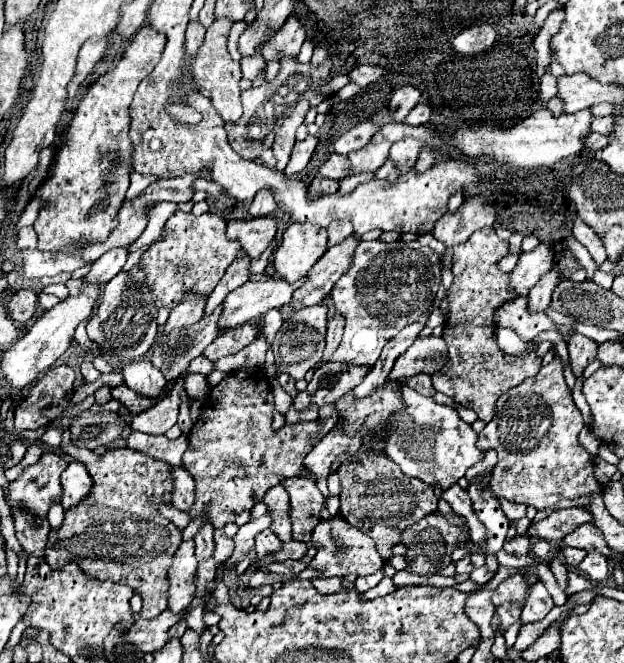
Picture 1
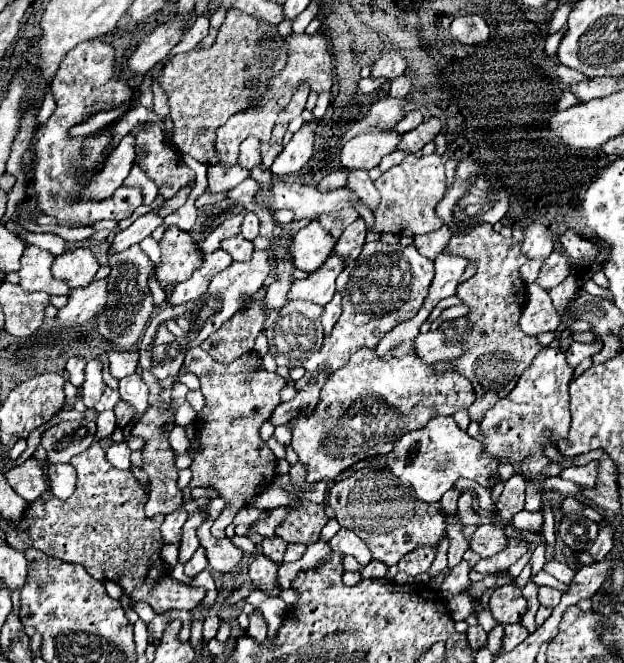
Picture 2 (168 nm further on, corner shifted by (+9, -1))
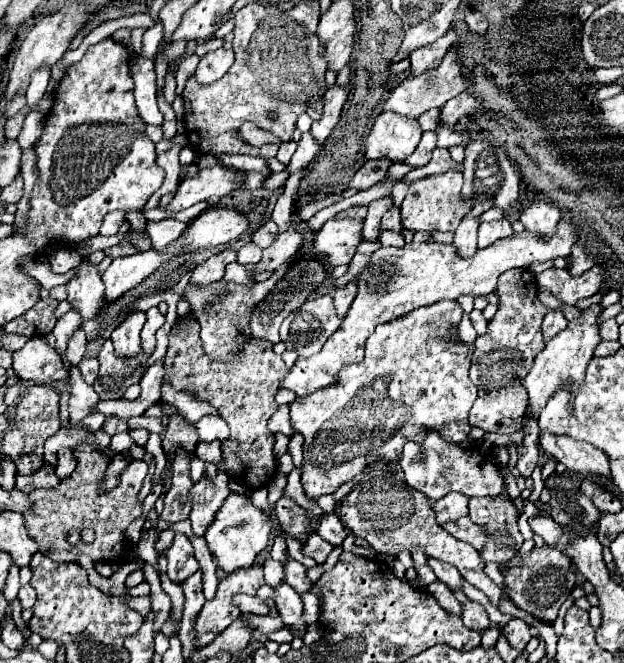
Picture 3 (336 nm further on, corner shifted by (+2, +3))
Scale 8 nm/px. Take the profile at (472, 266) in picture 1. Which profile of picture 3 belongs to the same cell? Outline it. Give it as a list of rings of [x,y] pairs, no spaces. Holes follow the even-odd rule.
[[[514,268],[504,272],[498,278],[498,286],[494,294],[500,298],[498,302],[498,312],[496,316],[488,322],[488,330],[484,336],[476,338],[476,350],[472,356],[472,366],[470,366],[470,380],[478,386],[478,398],[470,410],[470,424],[482,428],[484,432],[498,432],[498,434],[512,434],[522,428],[524,414],[526,414],[526,390],[522,388],[520,380],[530,372],[534,358],[544,350],[544,338],[542,338],[542,320],[548,312],[548,308],[538,300],[536,296],[536,282],[530,270],[524,268]]]

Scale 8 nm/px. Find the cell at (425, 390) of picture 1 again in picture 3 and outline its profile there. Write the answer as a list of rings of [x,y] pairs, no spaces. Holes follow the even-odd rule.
[[[446,300],[418,308],[416,312],[378,326],[376,332],[366,340],[366,354],[362,362],[346,366],[344,372],[340,372],[336,384],[320,388],[318,392],[292,402],[292,428],[304,436],[302,486],[308,498],[332,494],[338,486],[352,480],[376,460],[400,458],[404,442],[422,442],[428,430],[442,432],[442,436],[446,436],[450,442],[462,442],[468,438],[468,412],[478,396],[478,388],[468,378],[474,344],[450,340],[450,328],[462,320],[462,314],[464,310],[458,302]]]

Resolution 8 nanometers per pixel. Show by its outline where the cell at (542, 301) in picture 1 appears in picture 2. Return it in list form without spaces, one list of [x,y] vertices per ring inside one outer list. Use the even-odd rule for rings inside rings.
[[[553,250],[541,268],[537,284],[547,290],[547,288],[553,288],[555,284],[561,284],[569,274],[571,274],[569,260],[559,250]]]

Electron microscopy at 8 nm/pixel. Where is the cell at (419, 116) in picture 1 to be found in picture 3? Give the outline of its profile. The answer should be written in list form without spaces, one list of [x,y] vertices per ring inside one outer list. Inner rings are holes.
[[[432,108],[430,112],[418,116],[418,124],[422,130],[436,130],[438,128],[438,116],[440,116],[440,108]]]

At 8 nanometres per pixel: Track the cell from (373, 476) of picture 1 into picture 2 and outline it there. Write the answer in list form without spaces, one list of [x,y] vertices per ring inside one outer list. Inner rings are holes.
[[[379,468],[377,472],[377,478],[381,478],[379,484],[385,488],[373,488],[373,476],[369,474],[369,470],[357,470],[347,480],[331,484],[327,504],[335,510],[335,520],[343,528],[353,530],[369,546],[373,560],[379,560],[387,566],[397,564],[405,554],[413,552],[419,546],[431,546],[433,550],[437,550],[437,546],[445,538],[445,518],[437,510],[437,504],[419,500],[415,492],[411,492],[409,484],[403,484],[403,480],[399,480],[397,476],[389,478],[387,468]]]

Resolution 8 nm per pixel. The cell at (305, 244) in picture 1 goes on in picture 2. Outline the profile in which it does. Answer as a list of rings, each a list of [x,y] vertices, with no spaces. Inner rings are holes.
[[[315,220],[309,226],[301,228],[293,236],[291,252],[293,252],[293,262],[299,270],[313,272],[315,268],[321,268],[325,260],[333,254],[335,248],[335,238],[321,228],[321,224]]]

